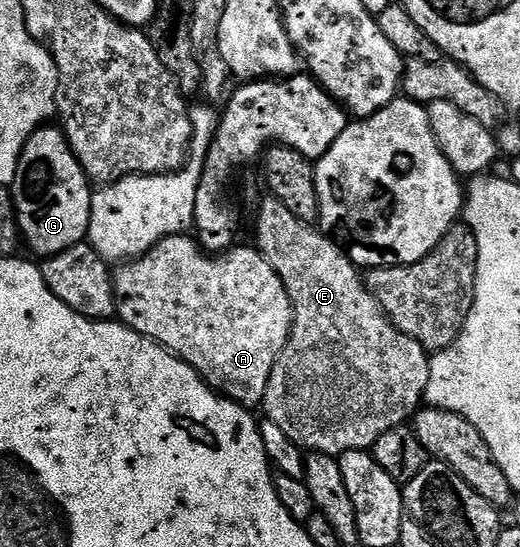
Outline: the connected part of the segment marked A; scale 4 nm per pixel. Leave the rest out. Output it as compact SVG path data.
M182 234L179 236L168 236L163 238L153 248L147 250L136 260L126 260L120 265L121 269L113 272L113 293L117 303L117 316L120 323L126 324L131 330L135 330L139 335L146 336L148 340L154 340L161 347L166 348L168 352L178 356L183 362L187 362L193 369L198 372L202 380L213 389L214 392L226 396L228 400L234 400L236 404L241 404L250 410L257 410L265 403L267 394L267 382L271 378L271 370L283 350L287 346L289 332L293 328L293 307L291 298L275 270L261 257L261 253L256 247L233 248L226 256L208 256L195 241L192 235Z

